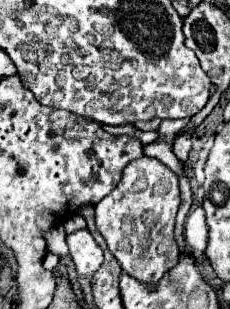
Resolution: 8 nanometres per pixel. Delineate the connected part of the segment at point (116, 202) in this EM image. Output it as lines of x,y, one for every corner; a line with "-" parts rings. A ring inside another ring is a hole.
142,156
124,168
120,184
94,206
94,222
122,270
140,282
156,284
178,262
178,244
174,240
178,206
178,176
158,158

